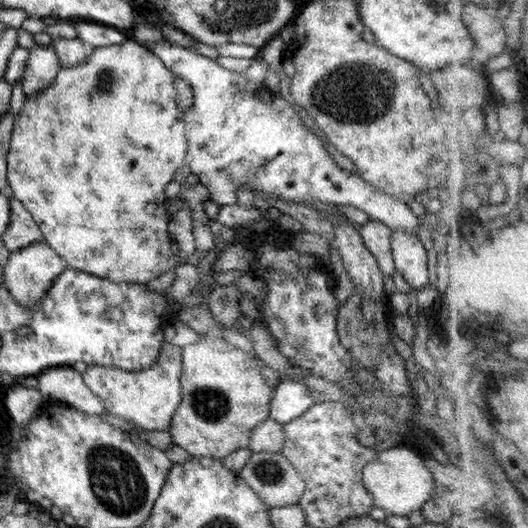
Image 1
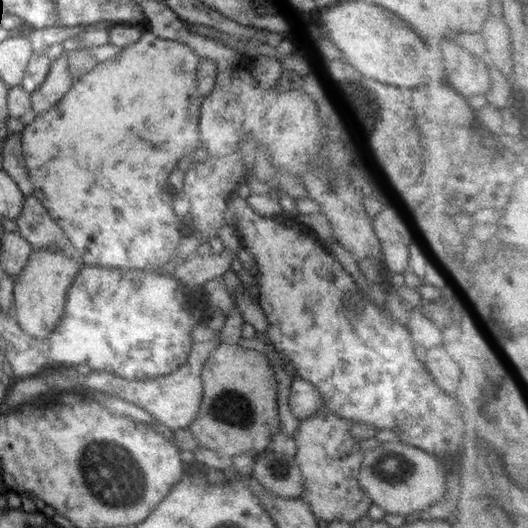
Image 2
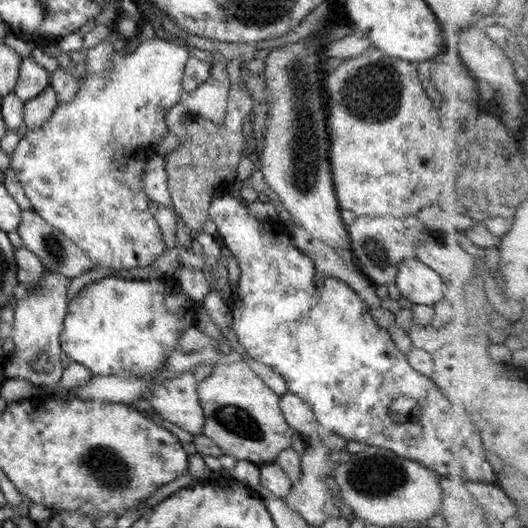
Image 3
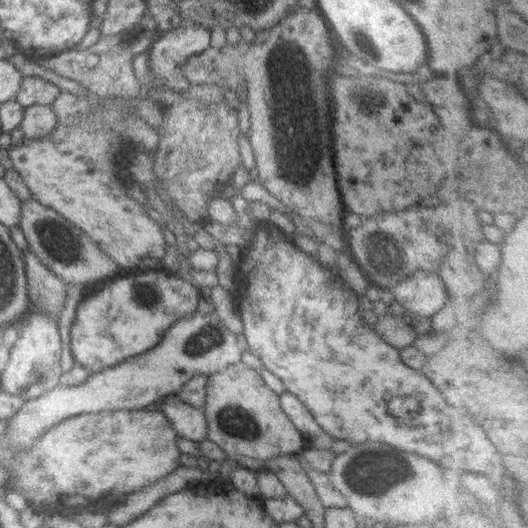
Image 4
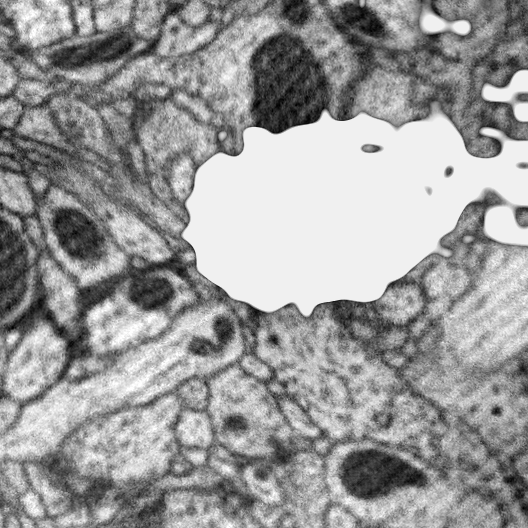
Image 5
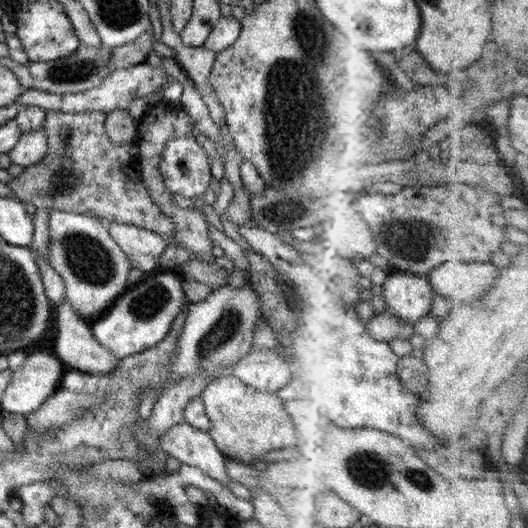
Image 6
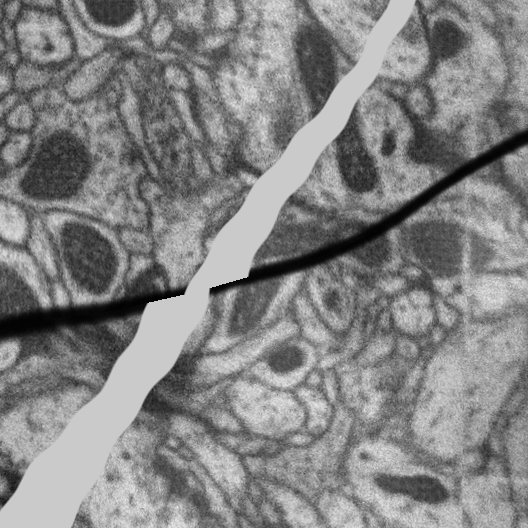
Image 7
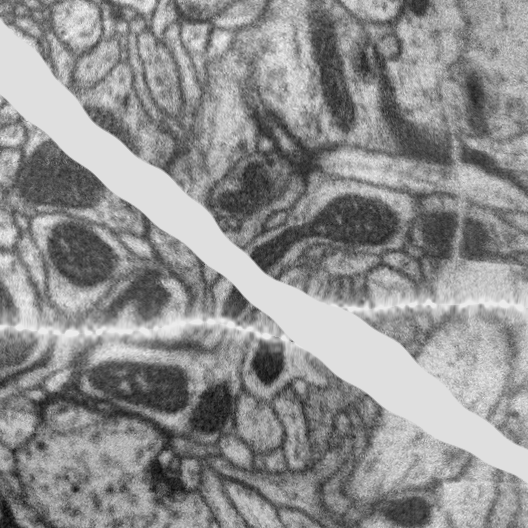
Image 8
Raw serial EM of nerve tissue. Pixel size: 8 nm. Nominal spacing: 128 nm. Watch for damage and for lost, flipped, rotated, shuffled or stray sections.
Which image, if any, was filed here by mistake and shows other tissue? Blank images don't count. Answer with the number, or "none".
none

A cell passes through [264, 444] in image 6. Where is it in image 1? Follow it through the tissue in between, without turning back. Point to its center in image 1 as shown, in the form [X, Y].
[223, 398]

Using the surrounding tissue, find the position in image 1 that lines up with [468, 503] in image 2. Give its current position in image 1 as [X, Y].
[468, 510]

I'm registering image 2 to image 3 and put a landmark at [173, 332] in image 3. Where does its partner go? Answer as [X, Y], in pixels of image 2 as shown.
[187, 321]

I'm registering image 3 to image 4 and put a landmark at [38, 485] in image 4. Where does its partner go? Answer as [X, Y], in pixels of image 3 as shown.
[50, 476]

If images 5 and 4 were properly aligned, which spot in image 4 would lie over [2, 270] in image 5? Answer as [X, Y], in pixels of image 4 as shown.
[1, 283]

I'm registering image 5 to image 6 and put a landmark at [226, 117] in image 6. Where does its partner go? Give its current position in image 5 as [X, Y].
[218, 115]

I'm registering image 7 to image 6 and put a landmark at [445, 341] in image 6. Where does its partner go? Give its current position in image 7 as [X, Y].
[456, 347]

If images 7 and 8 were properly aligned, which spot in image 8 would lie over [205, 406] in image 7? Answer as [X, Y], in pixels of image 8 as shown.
[203, 415]

